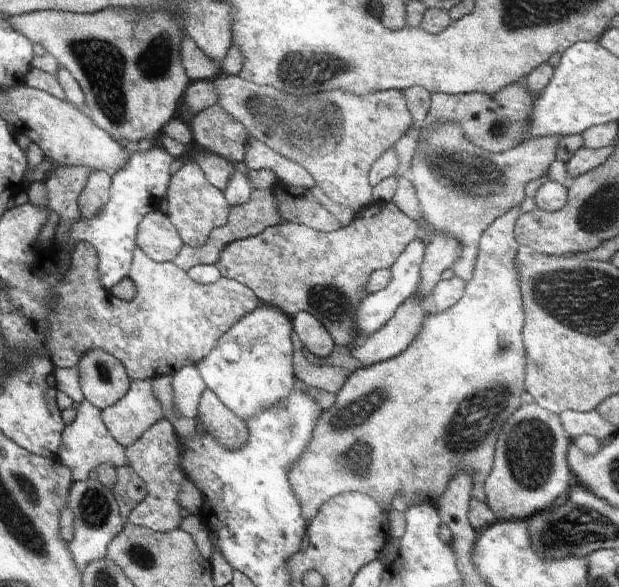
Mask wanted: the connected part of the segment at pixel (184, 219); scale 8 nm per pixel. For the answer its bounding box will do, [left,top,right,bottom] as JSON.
[166,161,231,247]

